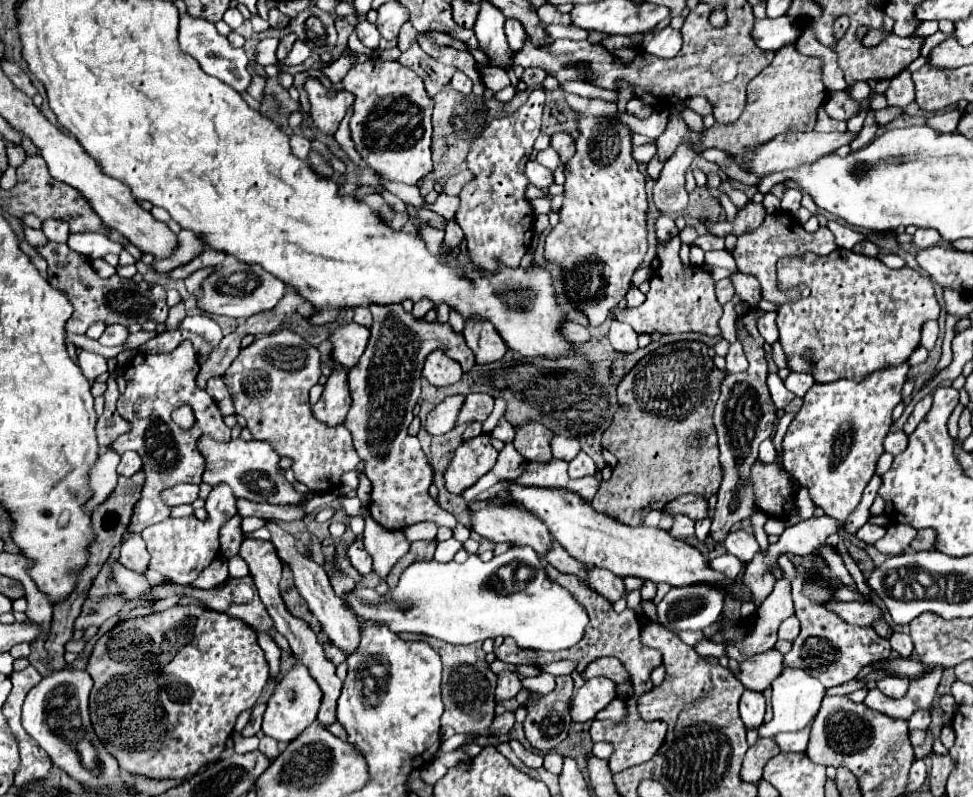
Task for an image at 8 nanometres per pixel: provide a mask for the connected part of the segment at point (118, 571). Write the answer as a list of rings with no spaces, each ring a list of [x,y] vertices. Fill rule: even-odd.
[[[114,564],[112,580],[122,590],[124,596],[130,596],[130,600],[140,598],[150,588],[150,584],[148,584],[148,580],[144,580],[144,576],[140,576],[134,570],[124,568],[122,564]]]

